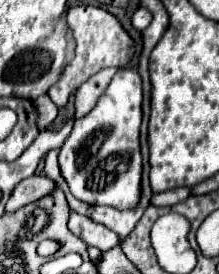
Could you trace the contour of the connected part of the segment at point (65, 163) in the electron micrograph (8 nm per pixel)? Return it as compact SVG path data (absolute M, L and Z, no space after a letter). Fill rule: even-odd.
M120 68L100 96L96 108L74 122L70 138L60 148L60 170L74 198L86 204L112 206L116 210L132 210L140 202L142 152L142 78L136 68Z

